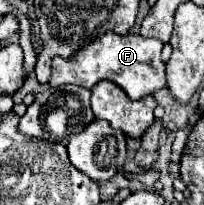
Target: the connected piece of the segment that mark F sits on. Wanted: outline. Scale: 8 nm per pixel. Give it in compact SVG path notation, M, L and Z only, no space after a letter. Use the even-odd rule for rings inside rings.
M108 32L96 38L86 48L78 50L68 60L54 58L50 86L58 88L64 84L78 84L84 88L92 88L100 80L110 80L116 86L120 86L132 100L140 100L166 86L164 62L160 60L160 52L162 52L162 42L156 38L144 38L136 34L118 36L118 34Z

